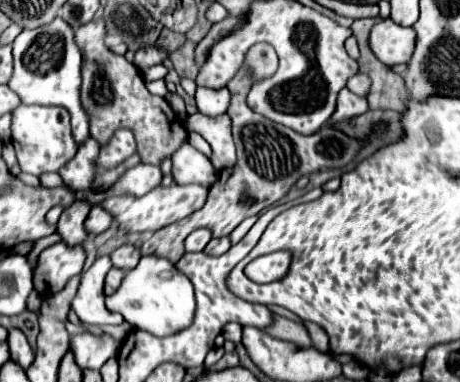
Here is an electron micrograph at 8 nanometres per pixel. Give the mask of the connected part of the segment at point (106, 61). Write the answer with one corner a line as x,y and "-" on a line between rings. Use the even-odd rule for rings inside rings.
99,19
97,23
91,21
75,31
75,43
79,45
83,65
81,65
81,101
83,109
91,113
91,129
89,135
99,141
99,145
107,145
111,133
115,129
131,129
137,141
137,155
141,163
161,165
163,159
171,157
179,145
187,143
187,129
179,123
173,109
167,105
163,97
151,95
145,87
145,81
139,69
129,63
123,55
115,55
103,43
105,37
105,23
-
165,115
165,117
159,117
-
143,137
151,137
151,141
143,141

